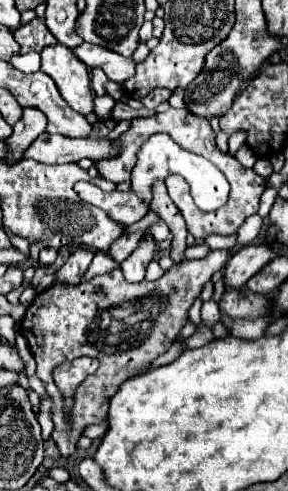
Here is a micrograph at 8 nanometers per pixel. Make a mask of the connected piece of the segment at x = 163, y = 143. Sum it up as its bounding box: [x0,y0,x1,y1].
[132,132,228,210]

